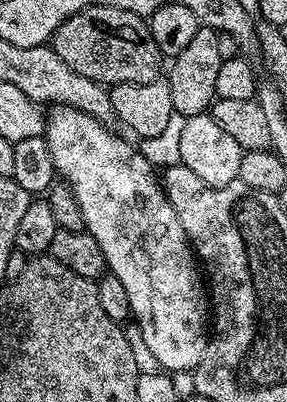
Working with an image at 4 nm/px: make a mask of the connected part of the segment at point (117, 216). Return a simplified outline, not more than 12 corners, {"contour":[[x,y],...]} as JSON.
{"contour":[[70,107],[43,134],[162,370],[207,285],[155,167]]}

